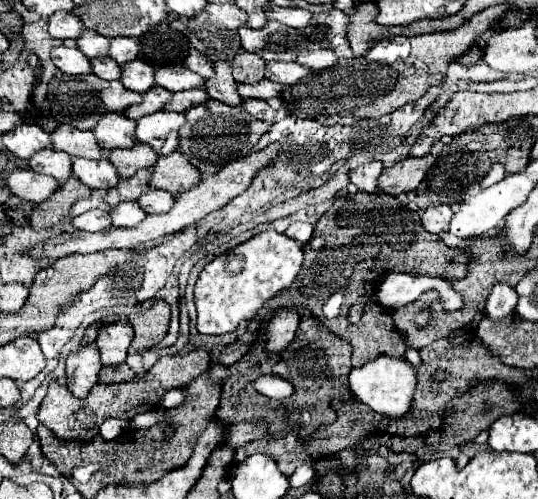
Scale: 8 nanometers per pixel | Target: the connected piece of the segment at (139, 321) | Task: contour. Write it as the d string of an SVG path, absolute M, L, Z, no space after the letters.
M163 299L155 301L155 305L145 313L129 315L129 325L135 329L135 337L131 341L129 353L139 353L157 345L167 335L169 317L171 317L171 309L169 303L165 303Z

